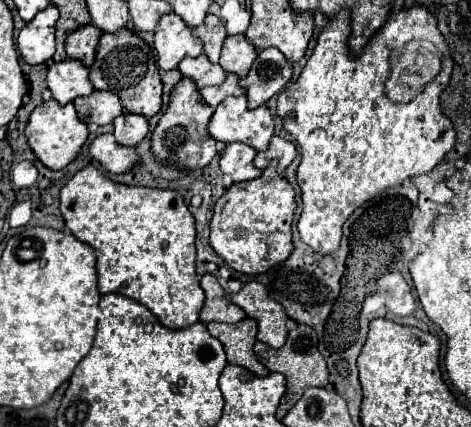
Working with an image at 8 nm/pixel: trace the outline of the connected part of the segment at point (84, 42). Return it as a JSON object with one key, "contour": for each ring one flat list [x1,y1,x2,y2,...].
{"contour":[[85,25,71,31,65,41,67,57,79,59,85,67,91,67,95,63,95,51,101,35,103,31,99,31,99,27,93,27,93,25]]}

